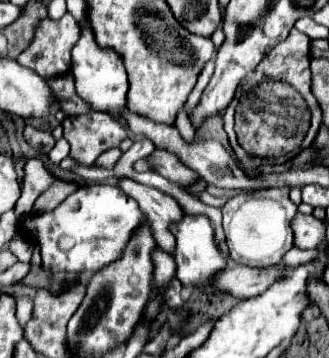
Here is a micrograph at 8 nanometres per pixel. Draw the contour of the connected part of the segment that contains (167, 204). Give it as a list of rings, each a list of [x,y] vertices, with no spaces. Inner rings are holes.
[[[125,177],[119,187],[129,195],[133,197],[139,207],[143,209],[143,213],[147,215],[147,221],[151,223],[151,229],[153,229],[153,235],[157,239],[157,245],[173,255],[175,251],[175,237],[173,233],[169,231],[169,227],[179,221],[179,217],[183,217],[183,207],[167,193],[161,193],[153,187],[147,187],[147,185],[141,185],[129,177]]]

